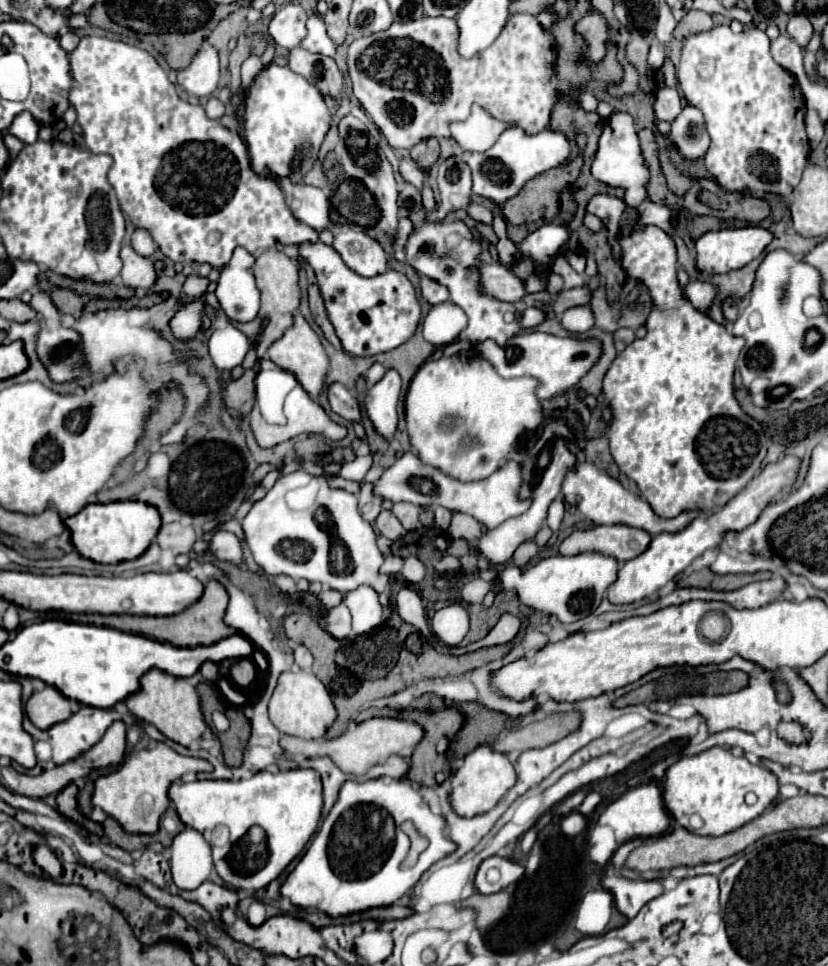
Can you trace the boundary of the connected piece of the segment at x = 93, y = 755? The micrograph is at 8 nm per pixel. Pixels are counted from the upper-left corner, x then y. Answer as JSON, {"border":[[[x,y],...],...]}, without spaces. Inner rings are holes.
{"border":[[[115,722],[111,724],[111,728],[107,728],[103,740],[99,740],[99,744],[89,748],[87,758],[93,760],[97,768],[101,768],[101,766],[119,764],[123,756],[125,756],[125,724]]]}

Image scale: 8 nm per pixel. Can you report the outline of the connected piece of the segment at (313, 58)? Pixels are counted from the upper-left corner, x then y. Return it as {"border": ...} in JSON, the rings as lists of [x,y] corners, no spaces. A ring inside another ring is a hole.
{"border":[[[297,46],[289,52],[287,56],[289,60],[289,68],[297,74],[301,74],[303,78],[307,78],[309,82],[317,82],[325,76],[325,68],[323,68],[323,60],[333,60],[329,56],[323,56],[323,54],[311,54],[309,50]],[[311,68],[313,68],[313,74],[311,74]]]}

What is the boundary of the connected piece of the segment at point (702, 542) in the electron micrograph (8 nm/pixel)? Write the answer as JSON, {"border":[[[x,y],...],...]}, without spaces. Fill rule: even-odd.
{"border":[[[785,456],[783,460],[779,460],[775,464],[767,464],[761,470],[761,474],[755,476],[747,484],[745,490],[741,490],[733,500],[729,500],[723,506],[723,510],[713,512],[707,518],[695,518],[683,532],[657,534],[643,554],[625,562],[619,568],[617,580],[607,588],[609,602],[611,604],[631,604],[631,602],[653,596],[667,582],[671,582],[679,572],[683,572],[691,564],[691,560],[695,560],[709,548],[717,548],[727,530],[743,530],[749,524],[753,524],[759,518],[759,512],[763,512],[763,508],[773,500],[773,496],[777,492],[781,492],[783,488],[787,488],[789,484],[793,484],[797,470],[799,470],[799,458],[795,458],[795,456]]]}

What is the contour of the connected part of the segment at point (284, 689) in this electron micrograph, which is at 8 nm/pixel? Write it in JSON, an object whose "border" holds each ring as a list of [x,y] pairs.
{"border":[[[289,670],[279,676],[277,688],[269,702],[269,718],[275,728],[283,734],[299,736],[299,738],[321,738],[327,728],[335,722],[335,706],[323,682],[309,670]]]}

